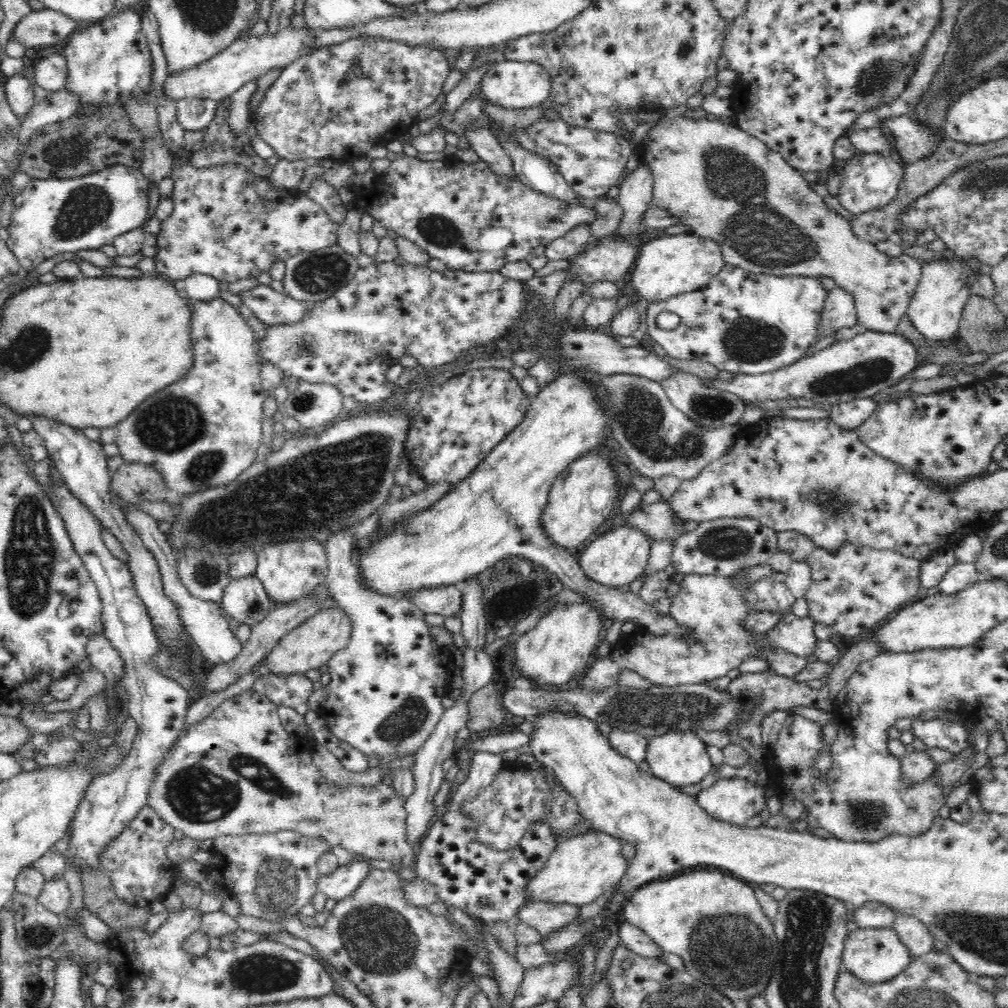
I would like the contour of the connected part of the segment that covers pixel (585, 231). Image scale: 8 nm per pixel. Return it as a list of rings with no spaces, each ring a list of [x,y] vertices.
[[[590,222],[578,224],[576,228],[567,232],[564,236],[553,240],[551,244],[546,246],[545,256],[548,261],[558,261],[574,259],[579,253],[585,250],[589,240]]]

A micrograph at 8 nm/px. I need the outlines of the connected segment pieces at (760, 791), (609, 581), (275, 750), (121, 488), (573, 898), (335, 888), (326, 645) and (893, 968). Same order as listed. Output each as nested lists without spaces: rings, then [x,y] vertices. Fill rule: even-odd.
[[[746,778],[718,779],[698,792],[696,801],[716,820],[744,827],[746,821],[760,814],[766,805],[765,787]]]
[[[629,524],[616,527],[584,546],[582,554],[578,557],[580,568],[588,578],[618,589],[624,584],[634,582],[645,572],[652,540]]]
[[[250,689],[240,696],[224,699],[204,720],[184,729],[170,748],[150,786],[148,805],[166,824],[198,841],[222,835],[294,831],[323,838],[330,846],[341,846],[352,854],[388,860],[408,868],[416,858],[413,846],[406,840],[405,802],[392,785],[380,781],[370,786],[334,787],[314,765],[308,746],[303,752],[299,741],[284,730],[277,706],[266,695]]]
[[[124,462],[111,477],[111,490],[124,502],[134,505],[169,498],[162,475],[154,467],[139,462]]]
[[[593,828],[586,834],[560,839],[545,868],[525,886],[525,902],[556,902],[579,907],[594,902],[626,876],[630,860],[624,858],[621,850],[621,840]]]
[[[355,859],[346,865],[340,865],[333,874],[322,875],[319,879],[318,891],[326,894],[331,903],[350,896],[371,872],[367,861]]]
[[[320,609],[306,622],[290,630],[266,656],[264,663],[268,667],[267,672],[278,676],[306,675],[309,670],[317,670],[327,665],[336,652],[346,648],[350,638],[352,638],[352,621],[344,609]]]
[[[854,927],[845,940],[842,967],[868,984],[886,982],[898,976],[912,960],[908,947],[898,938],[897,932],[888,928]]]

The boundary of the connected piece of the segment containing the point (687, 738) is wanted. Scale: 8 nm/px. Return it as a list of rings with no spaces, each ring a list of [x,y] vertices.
[[[691,731],[668,732],[662,736],[654,736],[649,740],[646,751],[646,762],[651,774],[675,787],[698,784],[712,770],[712,761],[704,743]]]

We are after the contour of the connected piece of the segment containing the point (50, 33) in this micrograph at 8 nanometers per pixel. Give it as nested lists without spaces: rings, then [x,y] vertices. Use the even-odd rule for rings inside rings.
[[[45,8],[22,18],[14,28],[14,37],[26,48],[38,49],[38,46],[56,44],[79,29],[78,23],[66,13]]]

